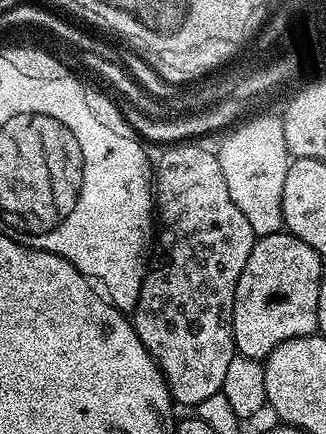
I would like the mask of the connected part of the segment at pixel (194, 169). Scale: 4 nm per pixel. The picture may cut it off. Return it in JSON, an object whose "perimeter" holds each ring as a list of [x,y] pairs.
{"perimeter":[[[184,141],[164,146],[160,150],[163,152],[160,153],[159,160],[157,158],[154,160],[153,207],[157,212],[157,254],[154,256],[153,266],[148,270],[145,281],[141,285],[139,300],[133,312],[133,322],[137,337],[141,337],[141,345],[145,345],[145,349],[151,354],[153,361],[161,369],[172,400],[180,408],[183,406],[191,407],[191,409],[198,408],[199,403],[205,401],[206,398],[220,394],[222,381],[225,379],[225,373],[228,372],[229,363],[237,355],[235,339],[231,335],[233,333],[233,305],[235,304],[235,294],[237,293],[237,281],[245,269],[245,261],[249,261],[249,253],[253,249],[257,238],[253,233],[253,225],[249,225],[245,213],[241,213],[241,209],[237,209],[237,205],[233,205],[233,197],[229,197],[229,185],[225,185],[225,173],[221,173],[221,161],[218,154],[212,148],[210,151],[209,148],[198,147],[198,145],[200,144],[195,141]]]}

